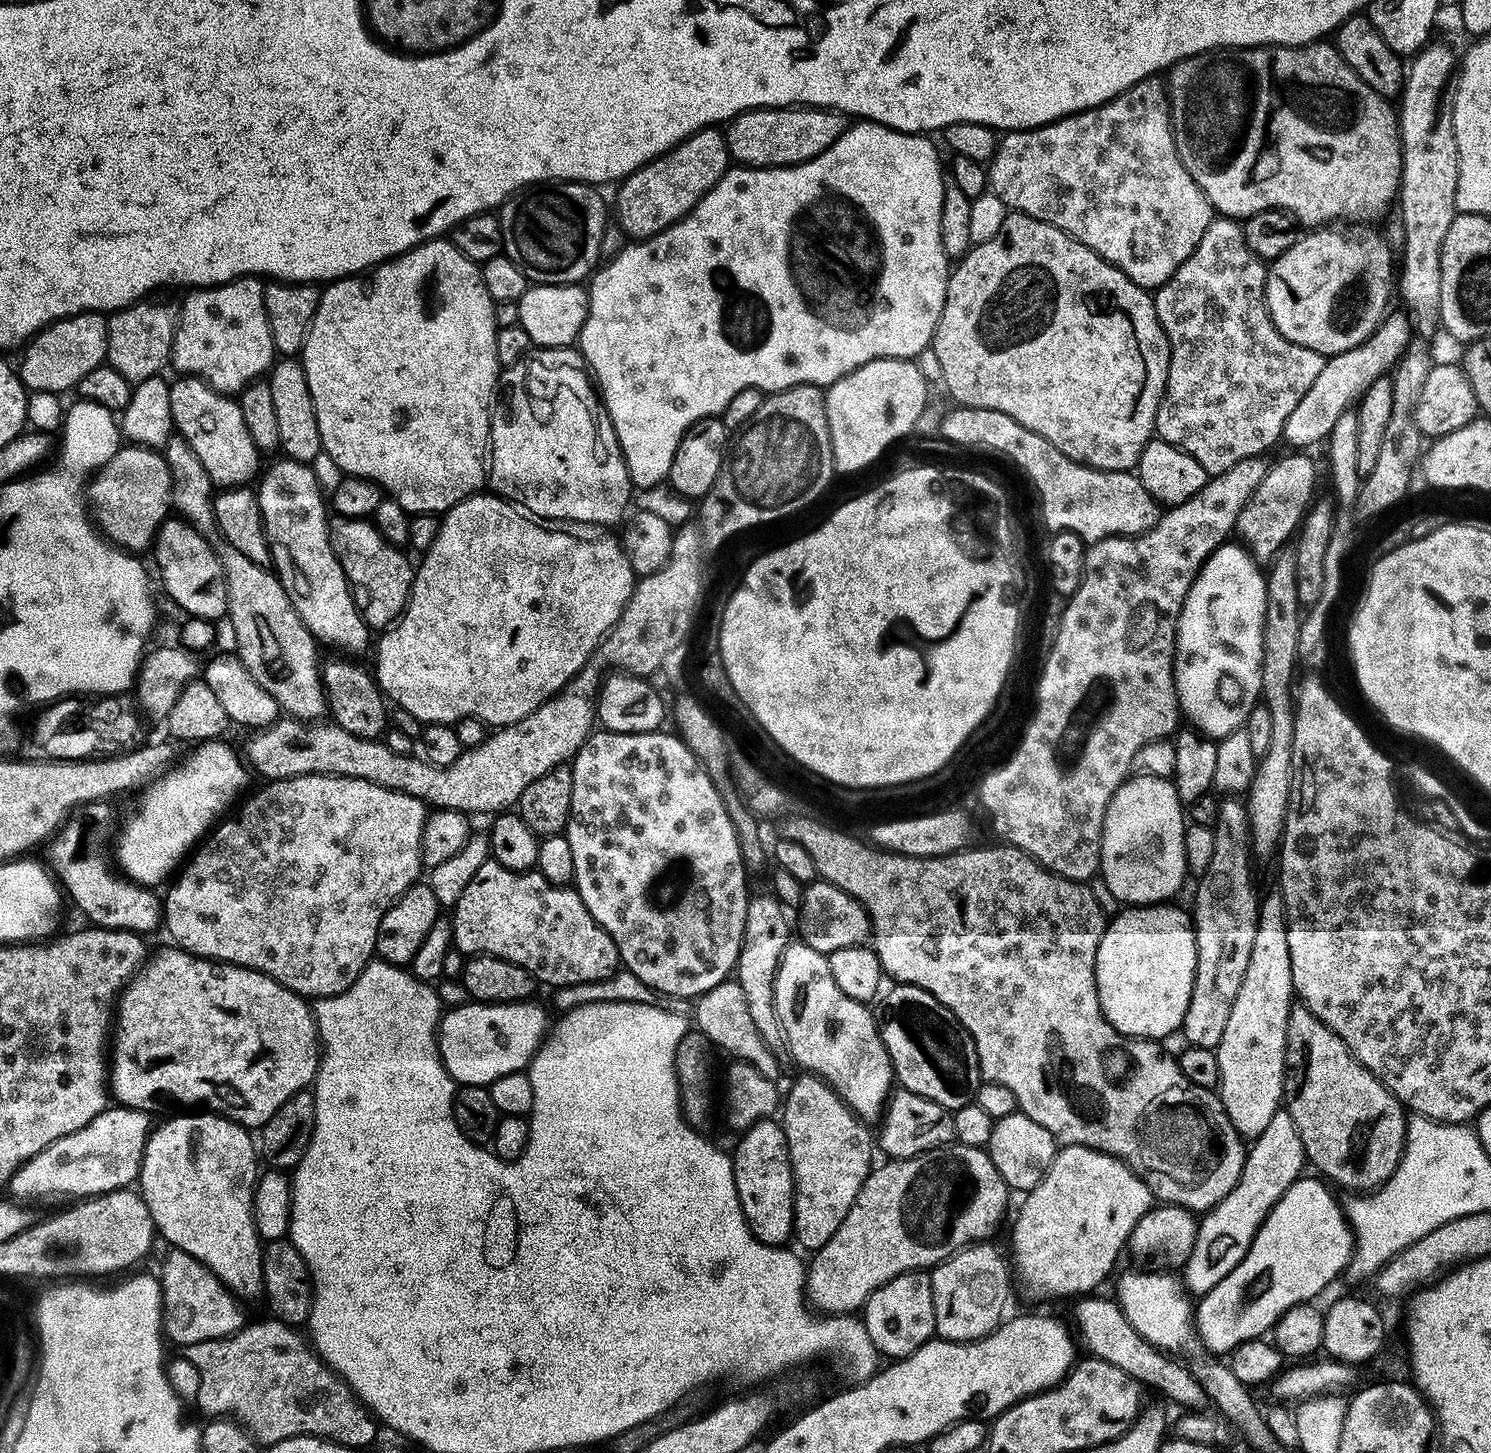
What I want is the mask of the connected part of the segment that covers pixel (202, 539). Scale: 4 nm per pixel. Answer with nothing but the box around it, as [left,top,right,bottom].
[164,526,228,621]

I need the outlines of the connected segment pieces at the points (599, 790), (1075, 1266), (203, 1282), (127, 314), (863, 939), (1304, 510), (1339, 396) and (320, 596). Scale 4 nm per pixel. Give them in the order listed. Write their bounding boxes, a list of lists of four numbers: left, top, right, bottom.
[[566,731,750,998],[1010,1144,1154,1298],[158,1250,246,1346],[106,302,178,385],[798,878,872,954],[1236,454,1316,562],[1282,311,1414,450],[258,458,370,652]]

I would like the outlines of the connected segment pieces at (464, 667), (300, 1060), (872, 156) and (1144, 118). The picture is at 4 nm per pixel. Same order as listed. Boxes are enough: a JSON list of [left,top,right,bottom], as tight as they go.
[[374,494,638,726],[106,946,320,1130],[578,122,950,489],[986,75,1214,290]]

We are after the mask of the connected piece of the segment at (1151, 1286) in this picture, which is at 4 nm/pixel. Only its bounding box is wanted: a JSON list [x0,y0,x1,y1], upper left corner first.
[1115,1270,1198,1354]

